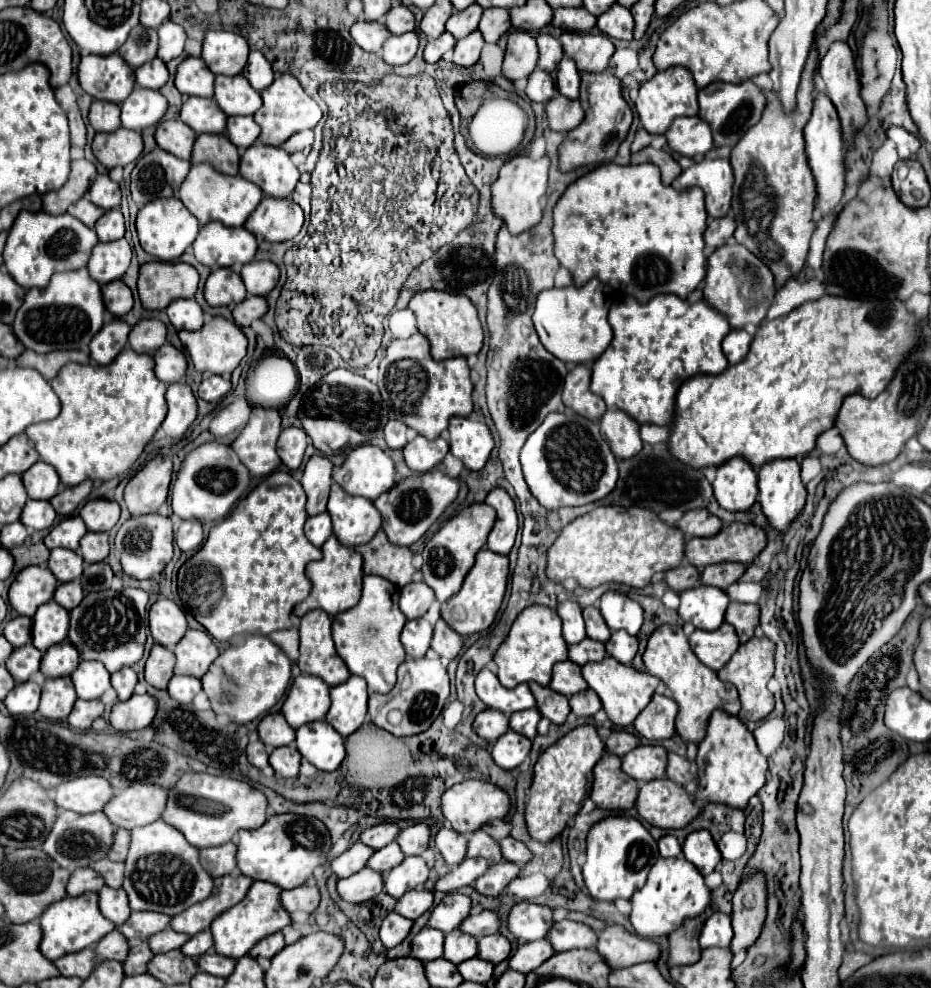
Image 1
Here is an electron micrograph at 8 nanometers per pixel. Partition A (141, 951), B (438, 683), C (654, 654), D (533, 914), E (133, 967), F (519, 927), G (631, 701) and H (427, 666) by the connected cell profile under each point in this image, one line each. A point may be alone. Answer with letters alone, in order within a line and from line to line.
A E
B H
C
D F
G

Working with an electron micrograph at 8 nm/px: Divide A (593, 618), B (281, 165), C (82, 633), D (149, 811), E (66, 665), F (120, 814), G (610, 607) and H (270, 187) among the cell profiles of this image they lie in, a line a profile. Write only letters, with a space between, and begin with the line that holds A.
A
B H
C
D F
E
G

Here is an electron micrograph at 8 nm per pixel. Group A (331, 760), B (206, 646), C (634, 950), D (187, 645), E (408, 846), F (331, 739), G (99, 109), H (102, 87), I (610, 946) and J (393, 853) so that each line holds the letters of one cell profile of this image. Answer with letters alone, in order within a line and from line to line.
A F
B D
C I
E
G
H
J

